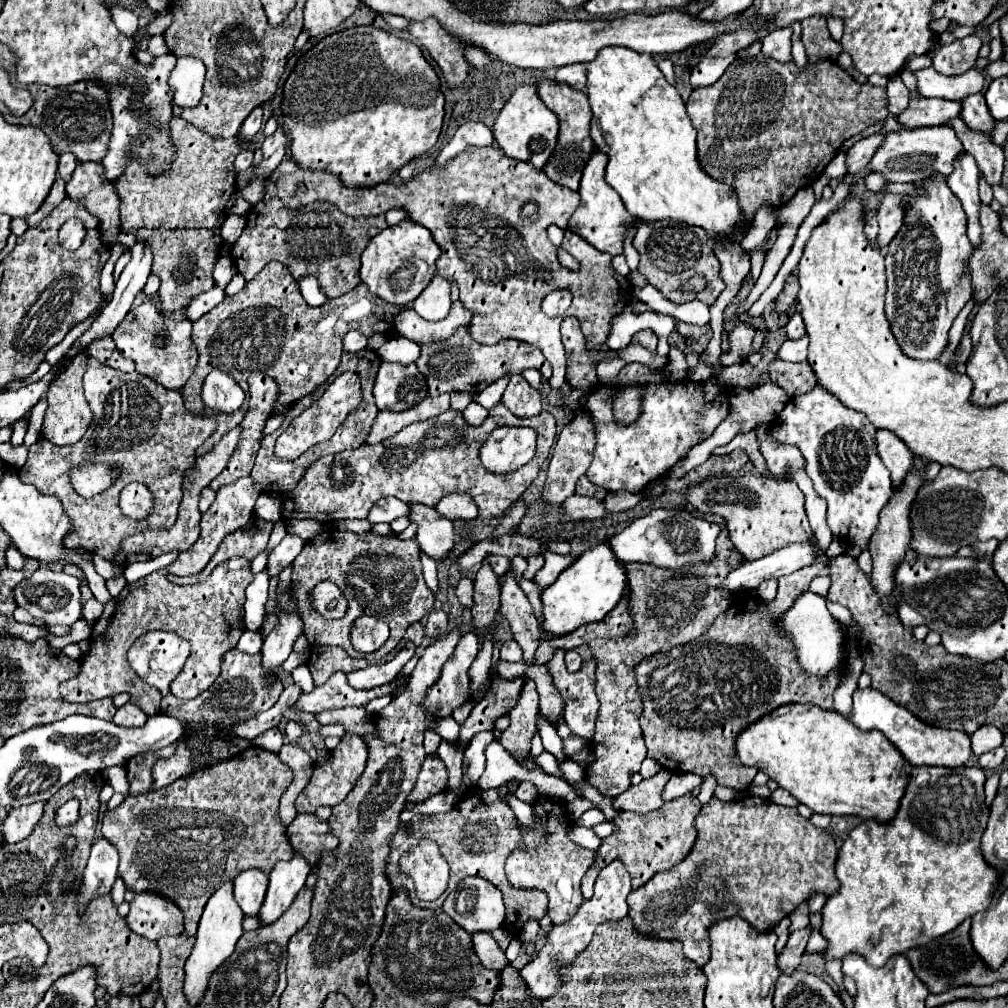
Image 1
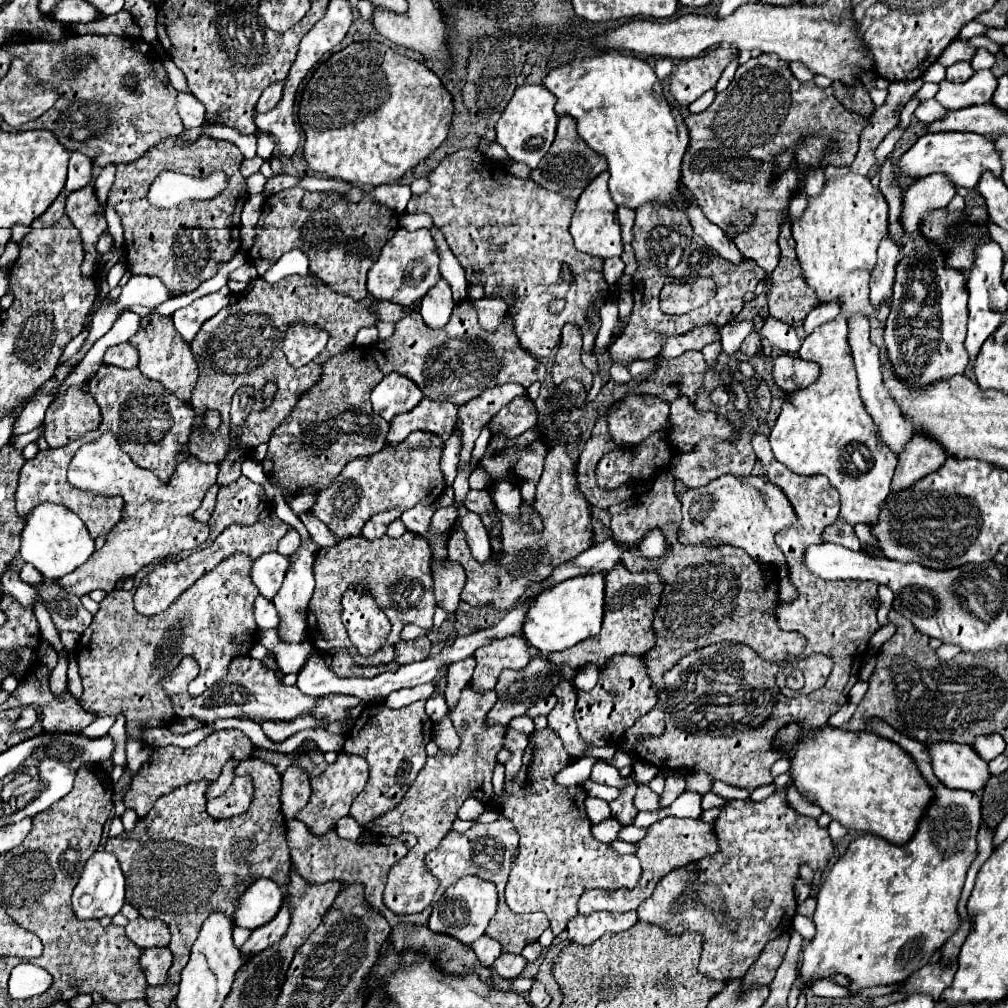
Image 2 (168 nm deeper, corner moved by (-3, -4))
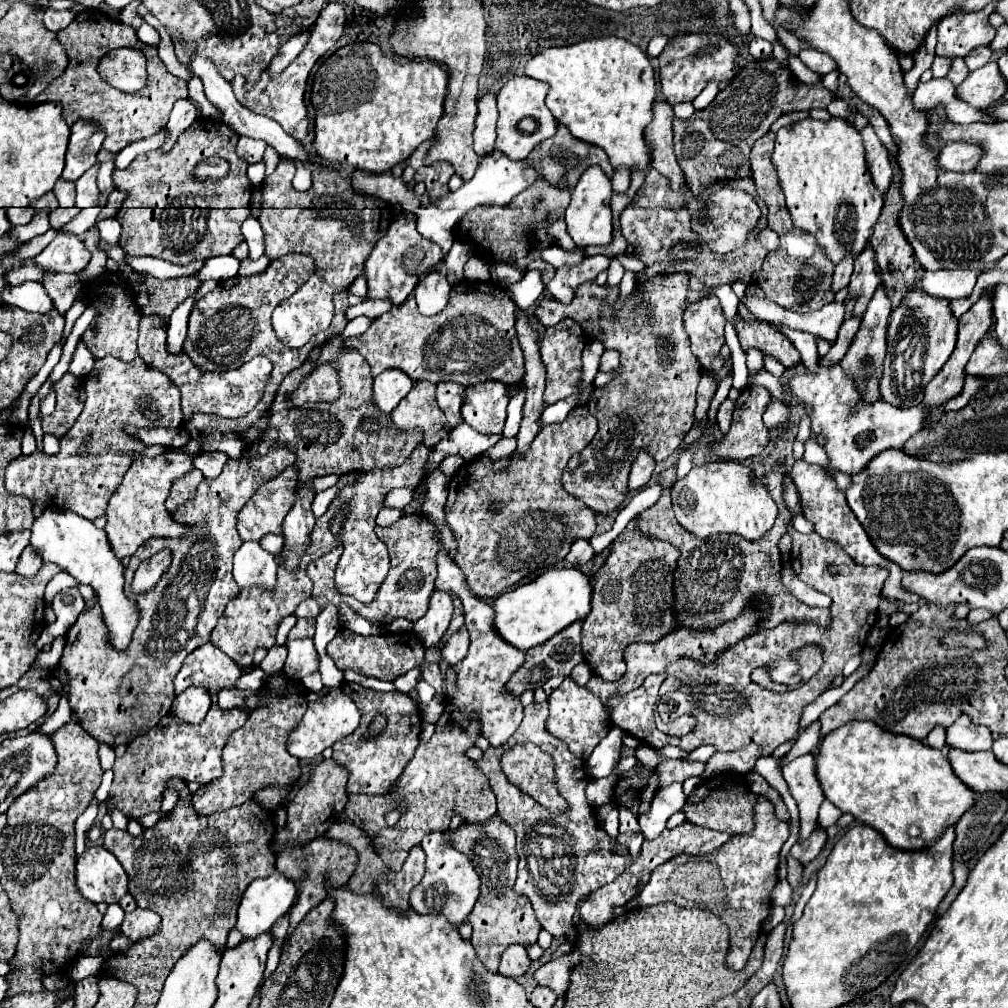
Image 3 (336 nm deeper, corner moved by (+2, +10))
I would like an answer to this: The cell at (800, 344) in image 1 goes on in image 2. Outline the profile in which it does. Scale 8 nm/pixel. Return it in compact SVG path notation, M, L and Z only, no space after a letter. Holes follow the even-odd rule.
M831 320L803 339L798 356L821 366L819 380L787 396L769 434L773 454L799 474L823 474L841 494L839 518L849 524L873 524L889 494L897 456L881 444L875 424L859 398L855 366L847 346L847 320Z

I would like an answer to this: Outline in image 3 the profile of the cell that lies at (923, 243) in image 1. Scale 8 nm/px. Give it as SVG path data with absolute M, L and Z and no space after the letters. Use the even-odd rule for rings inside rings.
M918 290L918 294L910 294L904 306L890 314L888 354L884 360L884 376L880 382L882 400L896 408L912 408L918 406L918 402L922 404L924 400L922 390L940 372L940 368L950 358L956 346L956 330L958 320L952 316L948 300L932 298L922 290Z

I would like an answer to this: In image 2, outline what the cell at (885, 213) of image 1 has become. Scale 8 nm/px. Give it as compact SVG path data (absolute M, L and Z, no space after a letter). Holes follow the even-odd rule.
M927 176L913 182L903 194L903 212L901 224L905 234L913 234L923 224L925 216L945 208L955 196L955 186L947 180L947 176Z

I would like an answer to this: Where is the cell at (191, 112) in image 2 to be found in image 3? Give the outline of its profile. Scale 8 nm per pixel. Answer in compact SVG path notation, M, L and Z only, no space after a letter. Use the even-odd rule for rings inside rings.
M182 100L182 102L176 102L176 104L174 104L174 110L172 110L172 114L170 114L170 120L168 120L168 124L162 128L162 130L168 132L168 138L166 138L164 146L162 146L162 152L164 152L164 154L168 154L168 152L174 148L174 144L178 142L178 136L180 136L194 120L196 120L196 108L194 108L194 104L192 104L190 100Z

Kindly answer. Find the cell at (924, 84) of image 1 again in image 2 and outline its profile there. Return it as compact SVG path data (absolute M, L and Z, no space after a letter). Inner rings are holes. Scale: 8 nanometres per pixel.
M979 70L963 84L941 80L935 100L947 110L959 110L973 104L991 102L995 88L997 88L997 78L991 74L991 70Z

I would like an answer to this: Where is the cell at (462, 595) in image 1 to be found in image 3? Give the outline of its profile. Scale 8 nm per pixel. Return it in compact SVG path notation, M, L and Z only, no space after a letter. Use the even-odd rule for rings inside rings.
M578 406L578 408L570 410L570 414L564 422L542 428L536 434L536 438L532 440L532 444L524 456L516 456L516 452L512 452L510 456L494 462L486 454L482 454L470 462L464 462L462 468L450 478L446 520L448 520L450 528L454 530L454 536L458 542L458 552L454 556L454 562L464 572L468 586L476 596L496 598L500 592L516 586L526 576L548 570L554 564L562 562L566 558L570 546L578 538L590 540L594 536L594 530L596 530L594 510L590 510L586 504L578 502L578 498L574 498L572 494L566 494L566 490L562 490L560 476L562 476L562 470L568 464L570 456L576 452L582 452L594 438L596 430L598 430L598 422L590 414L588 406ZM492 500L500 502L498 514L492 514L492 510L488 508L488 502L492 502Z

